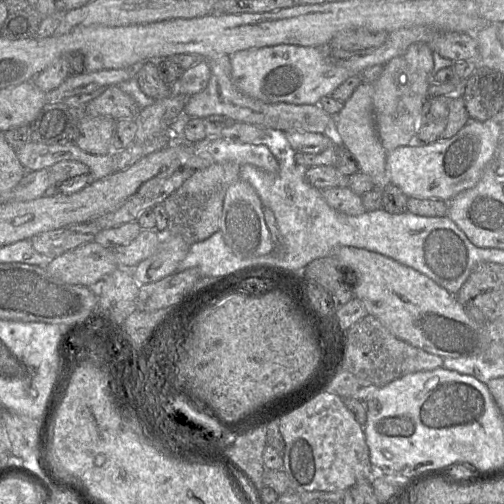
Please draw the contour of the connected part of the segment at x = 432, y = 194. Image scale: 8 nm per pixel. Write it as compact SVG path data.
M470 120L449 139L429 144L415 140L387 153L388 182L400 188L408 198L450 201L477 184L496 154L496 129L490 123Z

